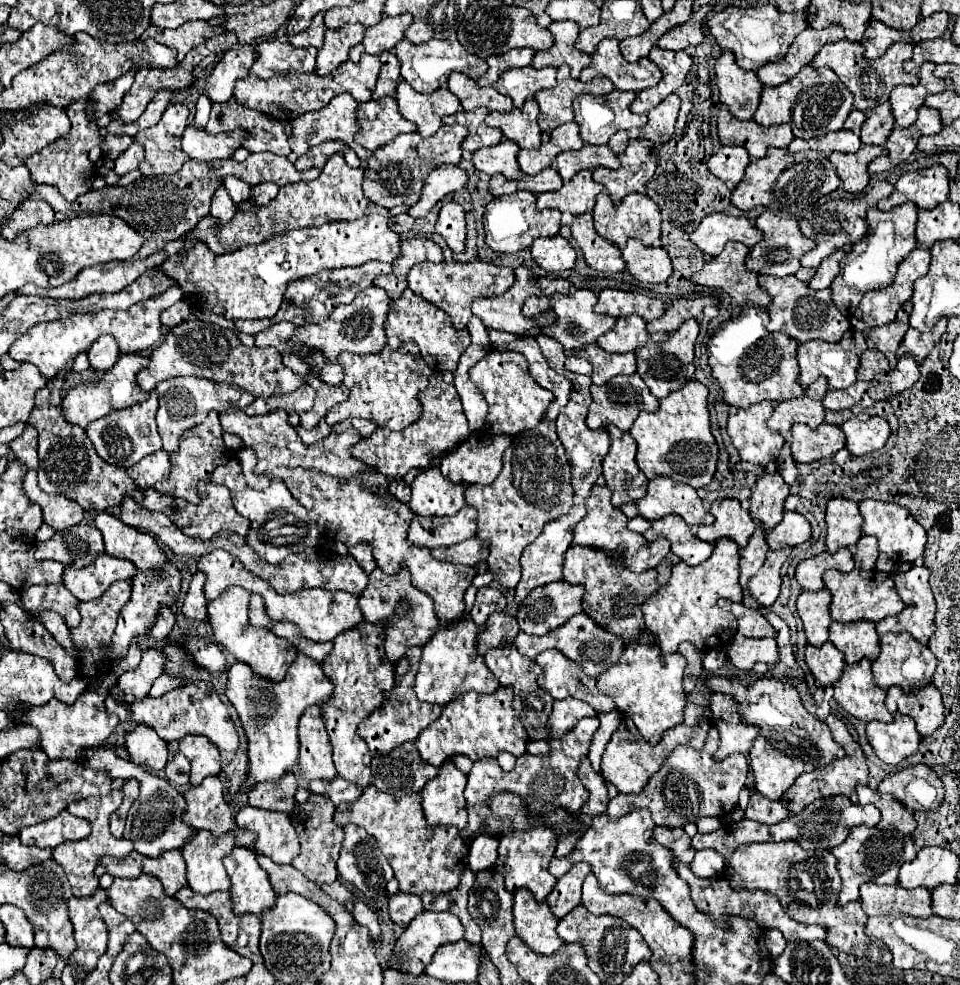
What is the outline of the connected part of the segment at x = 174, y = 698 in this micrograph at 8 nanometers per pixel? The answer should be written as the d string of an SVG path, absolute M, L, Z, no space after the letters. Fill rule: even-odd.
M192 681L184 687L172 689L162 697L144 697L132 704L116 703L114 697L108 693L105 699L108 714L116 714L120 721L134 721L150 725L160 739L164 741L180 741L186 735L204 735L208 737L220 751L234 753L238 747L238 735L226 705L220 701L216 689L208 681Z

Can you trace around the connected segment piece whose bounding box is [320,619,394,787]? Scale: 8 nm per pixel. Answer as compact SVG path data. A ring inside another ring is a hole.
M362 619L358 625L336 637L332 653L328 653L328 657L324 657L322 661L324 675L334 683L332 699L320 705L330 735L330 743L334 747L334 765L338 777L358 783L362 787L370 785L372 757L364 741L360 741L356 727L364 717L374 713L390 697L390 691L394 687L394 663L386 657L384 637L386 637L384 623L370 623Z

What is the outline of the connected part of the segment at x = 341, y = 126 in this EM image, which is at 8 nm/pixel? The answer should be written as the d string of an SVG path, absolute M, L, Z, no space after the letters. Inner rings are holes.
M336 95L326 107L320 111L310 111L292 121L290 147L296 155L304 155L310 147L330 141L342 139L348 145L354 145L354 135L360 133L360 125L356 121L356 101L348 95Z

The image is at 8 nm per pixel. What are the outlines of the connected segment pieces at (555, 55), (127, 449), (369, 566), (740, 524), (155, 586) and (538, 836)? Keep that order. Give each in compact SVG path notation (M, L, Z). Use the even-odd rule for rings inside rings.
M560 21L560 23L552 23L548 29L554 35L554 45L548 51L538 51L534 55L532 67L536 69L548 67L548 65L560 67L566 63L572 69L572 77L578 77L580 71L590 65L590 55L580 53L574 47L580 27L574 21Z
M152 391L144 403L138 403L122 411L114 411L110 415L104 415L92 421L86 427L86 435L94 443L96 451L100 453L104 461L112 465L122 465L126 469L130 465L136 465L142 457L162 449L162 441L160 441L158 427L156 427L156 409L158 409L158 395L156 391Z
M360 543L360 545L354 545L354 547L348 547L350 555L360 563L360 567L366 571L366 573L372 573L376 569L376 559L374 559L374 553L372 553L372 547L368 543Z
M718 499L712 503L710 513L716 517L716 521L712 525L698 527L696 537L702 541L712 543L716 539L730 537L740 547L744 547L756 529L756 523L750 511L742 509L738 499Z
M108 511L96 513L94 515L94 525L104 535L108 555L128 559L138 567L136 577L132 579L132 597L122 607L120 617L118 617L118 625L116 625L116 633L114 633L112 649L110 649L110 657L112 657L112 663L114 663L114 661L118 661L118 657L124 657L124 653L128 651L128 643L134 635L140 635L144 639L144 633L148 631L148 625L152 625L152 617L156 615L156 609L160 609L160 605L172 605L178 599L182 575L180 575L178 569L174 569L166 561L164 553L158 549L156 539L152 535L148 535L146 531L140 531L140 529L134 529L134 527L126 525L120 517L116 517Z
M534 827L532 831L524 831L524 833L516 833L516 831L506 833L500 838L494 870L504 876L508 891L515 892L520 887L526 887L532 891L536 901L546 901L548 893L556 885L556 877L548 873L548 863L554 855L554 849L556 849L556 835L546 827Z

